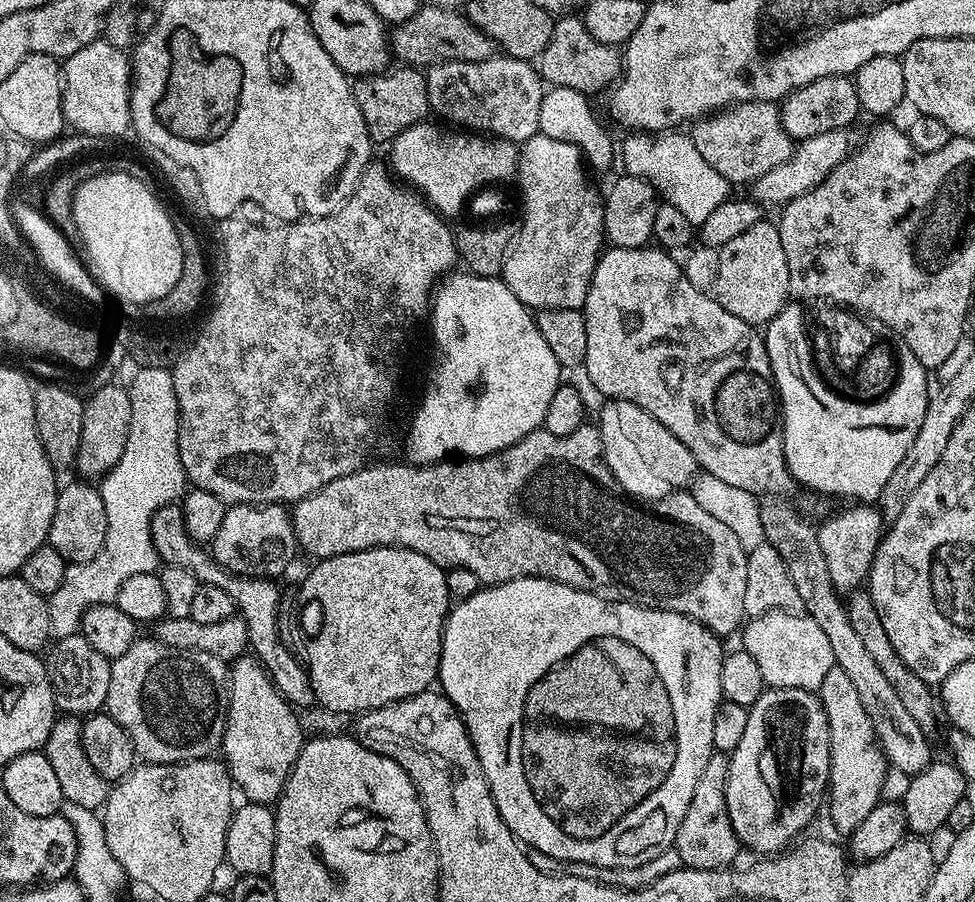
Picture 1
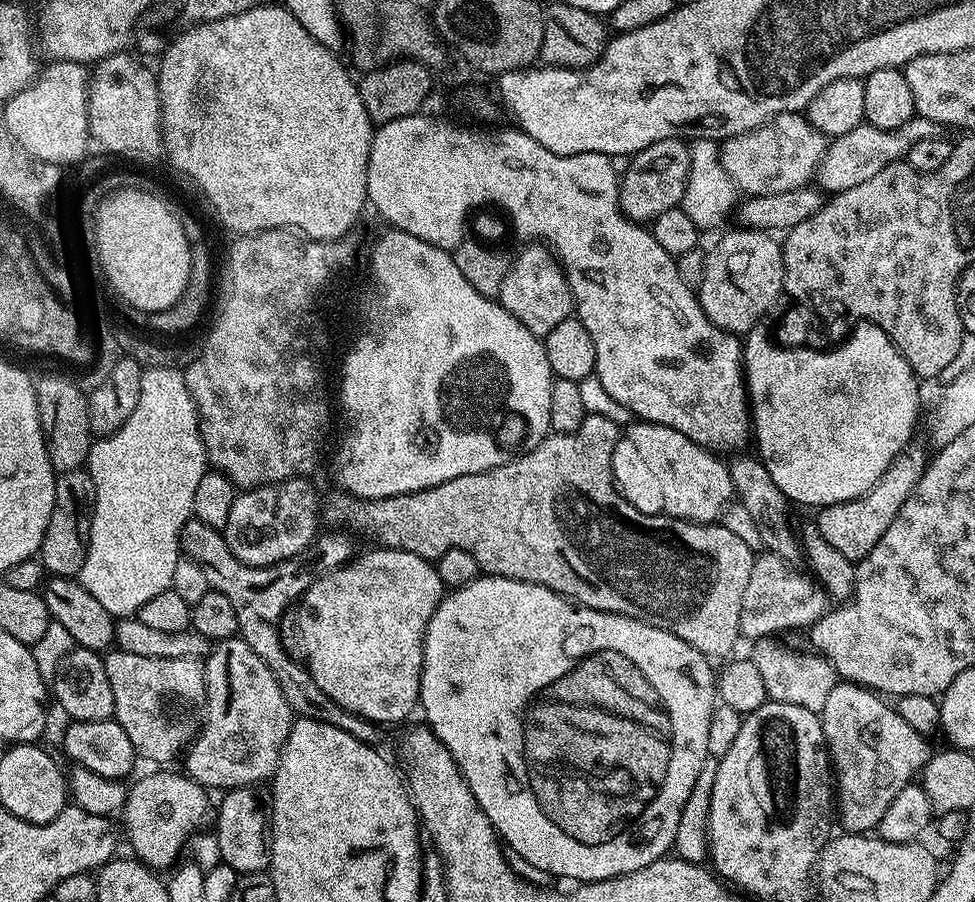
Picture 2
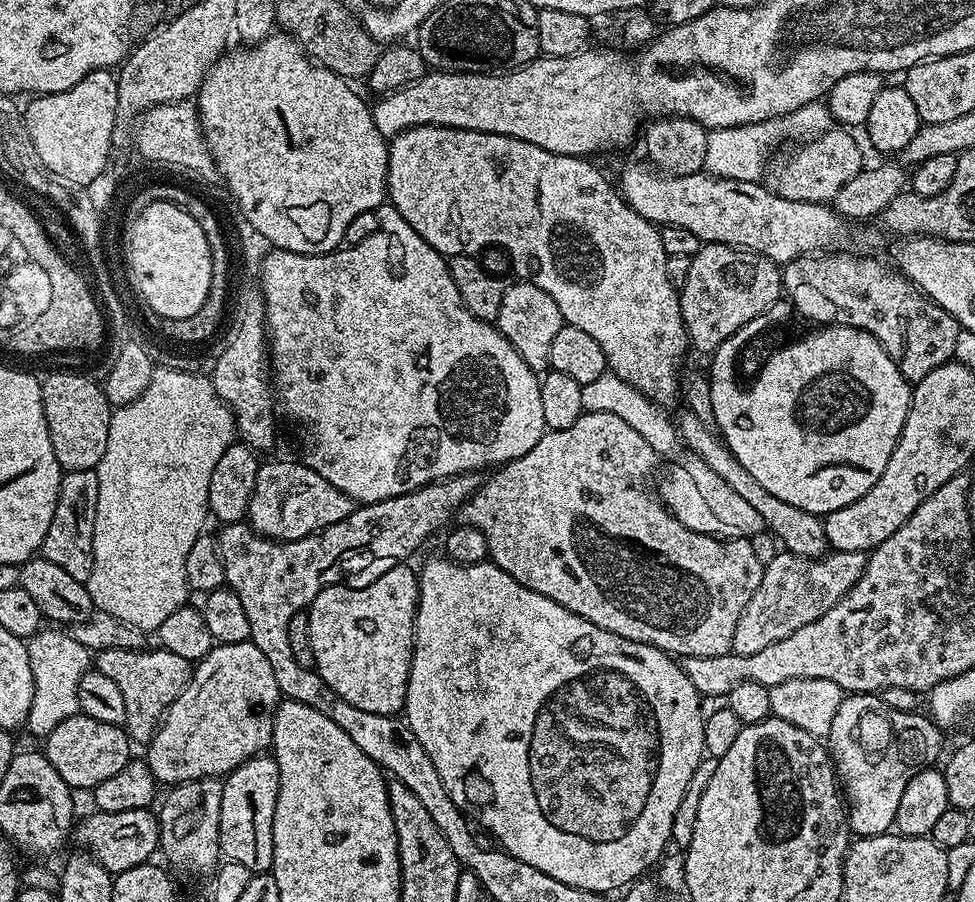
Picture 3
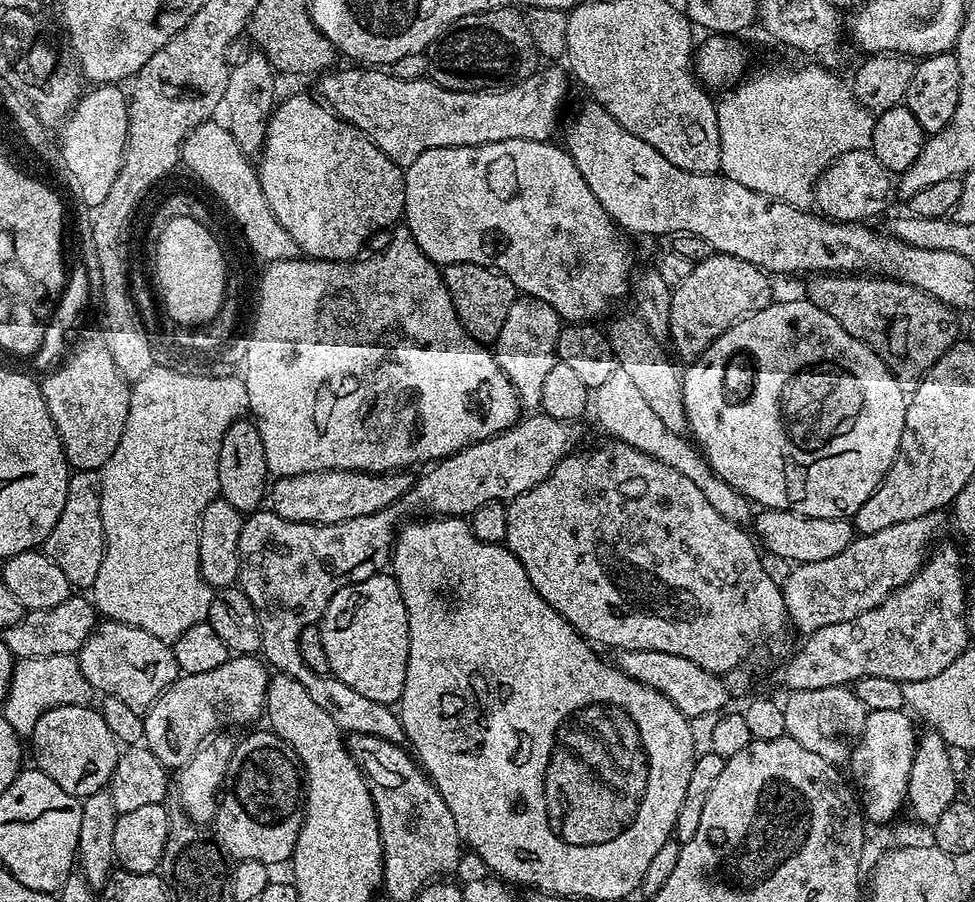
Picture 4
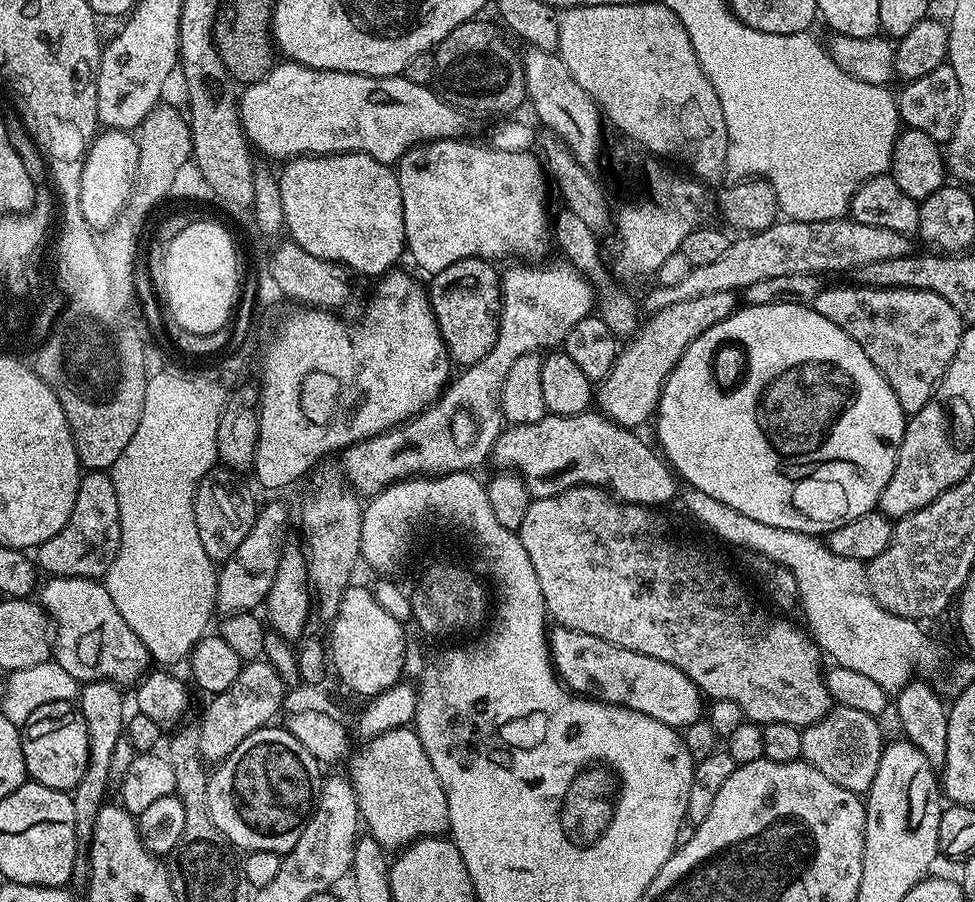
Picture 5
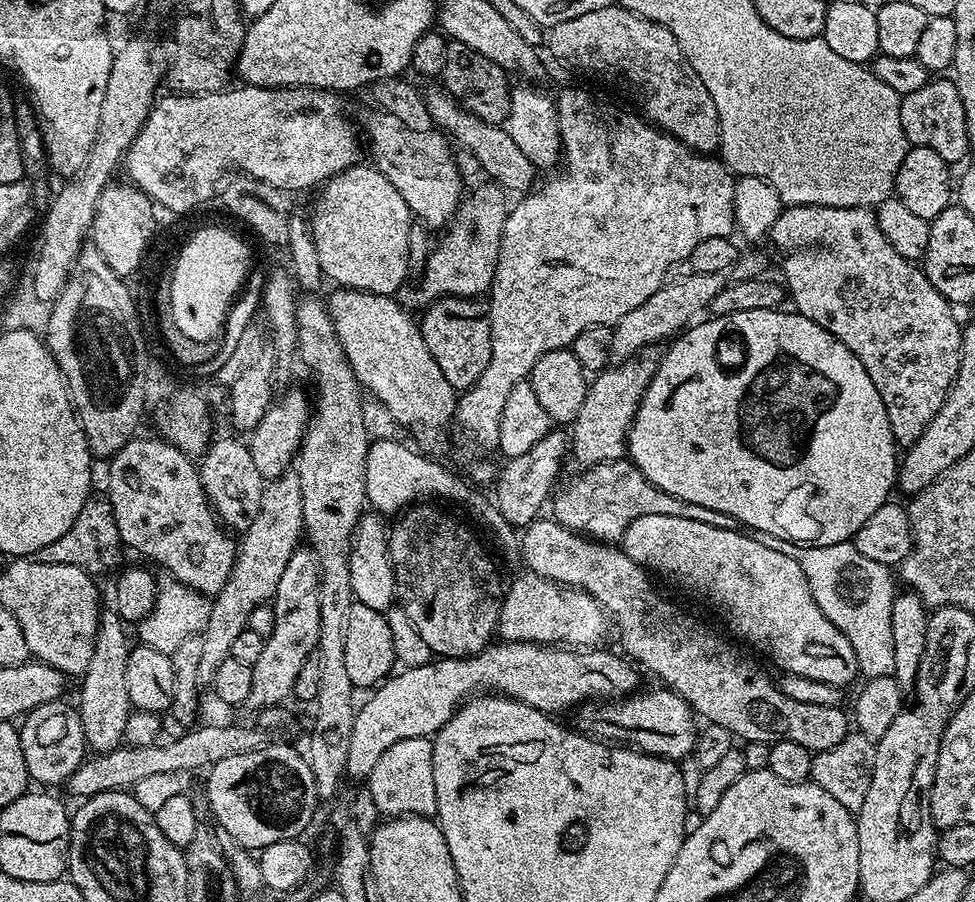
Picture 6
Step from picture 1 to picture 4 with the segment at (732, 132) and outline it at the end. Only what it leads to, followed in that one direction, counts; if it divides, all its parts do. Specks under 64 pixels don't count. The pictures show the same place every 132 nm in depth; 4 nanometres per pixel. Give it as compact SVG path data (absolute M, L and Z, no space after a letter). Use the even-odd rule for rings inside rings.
M866 148L842 154L818 178L814 204L829 220L845 222L868 222L888 204L888 195L893 195L894 180L878 162L878 158Z

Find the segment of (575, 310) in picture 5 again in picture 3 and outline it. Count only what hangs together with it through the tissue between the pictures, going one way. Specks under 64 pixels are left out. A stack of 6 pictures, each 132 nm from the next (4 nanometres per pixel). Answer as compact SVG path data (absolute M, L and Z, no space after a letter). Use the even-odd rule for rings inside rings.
M272 460L260 465L246 520L259 536L271 540L297 540L347 520L353 511L354 501L342 494L338 486L330 486L322 474L314 474L314 470L302 462Z

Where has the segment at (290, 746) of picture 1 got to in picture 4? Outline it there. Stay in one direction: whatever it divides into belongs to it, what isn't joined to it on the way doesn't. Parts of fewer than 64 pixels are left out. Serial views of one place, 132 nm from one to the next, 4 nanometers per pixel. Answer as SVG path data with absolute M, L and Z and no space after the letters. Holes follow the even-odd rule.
M233 655L206 674L181 675L143 713L143 743L165 768L180 769L209 736L227 729L227 724L252 724L265 715L269 679L265 661L255 655Z

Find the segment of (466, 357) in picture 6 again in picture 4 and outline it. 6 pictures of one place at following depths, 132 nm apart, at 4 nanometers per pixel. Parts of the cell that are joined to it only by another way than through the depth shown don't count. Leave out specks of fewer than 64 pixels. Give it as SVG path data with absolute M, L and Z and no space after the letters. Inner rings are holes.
M458 262L446 264L442 268L444 285L454 302L454 310L462 322L462 326L479 344L495 345L498 334L502 330L502 322L506 322L506 314L510 314L510 306L518 299L514 282L503 276L494 268L478 266L474 262Z

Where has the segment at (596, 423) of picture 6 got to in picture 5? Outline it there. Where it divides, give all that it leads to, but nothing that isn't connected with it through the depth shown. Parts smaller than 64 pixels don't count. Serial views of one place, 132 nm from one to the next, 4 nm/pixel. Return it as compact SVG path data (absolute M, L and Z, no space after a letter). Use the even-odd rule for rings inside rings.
M715 292L651 313L627 341L629 344L619 349L610 374L599 381L598 391L594 396L595 403L600 403L599 411L623 428L636 430L639 429L639 424L644 424L647 420L649 423L660 401L664 383L676 369L676 363L682 358L686 346L690 346L690 342L694 342L698 334L725 320L737 307L737 293Z

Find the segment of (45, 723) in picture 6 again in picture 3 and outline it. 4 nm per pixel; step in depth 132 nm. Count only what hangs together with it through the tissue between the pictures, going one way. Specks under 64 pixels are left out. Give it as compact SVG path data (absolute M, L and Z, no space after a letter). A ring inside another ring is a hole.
M77 714L66 718L43 741L42 751L44 757L62 774L62 782L66 782L69 788L79 790L91 790L96 788L106 778L114 778L114 774L121 772L128 761L133 759L133 741L129 740L127 731L119 724L110 722L98 722L98 718L90 718L83 714Z

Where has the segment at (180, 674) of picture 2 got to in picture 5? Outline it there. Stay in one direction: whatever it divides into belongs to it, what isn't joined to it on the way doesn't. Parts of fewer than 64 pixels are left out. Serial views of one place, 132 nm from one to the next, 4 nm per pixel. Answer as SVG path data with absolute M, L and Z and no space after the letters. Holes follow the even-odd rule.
M53 576L45 581L38 588L38 603L47 612L54 629L52 656L56 664L81 682L110 680L121 686L139 684L150 671L152 655L146 650L142 638L126 626L126 618L118 614L114 598L110 598L103 583L65 576Z

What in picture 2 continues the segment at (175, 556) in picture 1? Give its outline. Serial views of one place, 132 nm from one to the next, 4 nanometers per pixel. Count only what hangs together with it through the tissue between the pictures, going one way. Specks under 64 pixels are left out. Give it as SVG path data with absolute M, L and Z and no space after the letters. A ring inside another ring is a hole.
M193 518L188 520L182 530L180 546L187 559L202 566L209 589L230 598L230 603L238 613L239 639L245 640L250 650L254 650L254 654L258 654L258 658L262 658L262 662L270 666L270 674L274 674L278 686L282 686L282 694L286 694L286 702L292 707L293 713L297 717L305 716L311 720L326 722L330 726L338 726L338 730L346 730L346 734L358 738L358 742L375 745L382 732L381 725L373 724L372 721L338 706L338 702L334 702L330 694L322 694L322 690L318 690L318 682L314 682L307 667L301 661L292 660L290 654L286 654L286 646L282 646L280 623L284 611L303 597L304 591L315 582L317 576L333 572L335 568L341 568L353 559L353 537L347 531L332 530L329 536L323 536L315 541L316 556L301 554L270 566L250 566L234 556L221 529L206 526L206 522Z

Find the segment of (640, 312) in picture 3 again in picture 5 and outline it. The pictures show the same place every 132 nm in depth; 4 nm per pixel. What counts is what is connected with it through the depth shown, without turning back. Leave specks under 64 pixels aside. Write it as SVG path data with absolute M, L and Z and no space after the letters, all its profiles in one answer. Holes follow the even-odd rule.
M467 139L459 140L430 140L422 144L417 144L398 161L395 169L396 177L402 190L402 206L404 207L404 243L407 255L412 255L412 260L427 274L435 274L446 270L446 266L454 266L454 262L462 262L466 258L478 257L479 260L491 260L493 262L512 262L519 258L524 262L536 262L540 256L550 248L550 212L548 216L548 188L544 185L546 180L545 165L539 159L536 160L531 151L508 153L506 150L498 150L489 146L478 144L467 144ZM448 148L452 148L452 169L448 172Z

